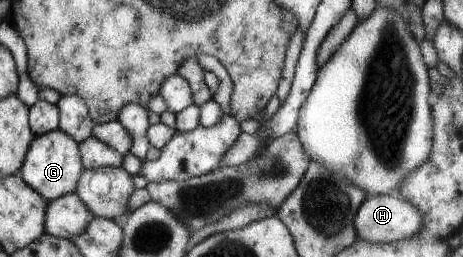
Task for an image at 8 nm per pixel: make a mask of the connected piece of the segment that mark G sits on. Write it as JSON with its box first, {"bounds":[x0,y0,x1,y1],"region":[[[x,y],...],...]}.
{"bounds":[19,128,84,202],"region":[[[57,128],[33,138],[19,174],[31,189],[34,189],[47,202],[50,202],[63,197],[63,195],[75,193],[83,170],[84,165],[79,143],[71,135]]]}

